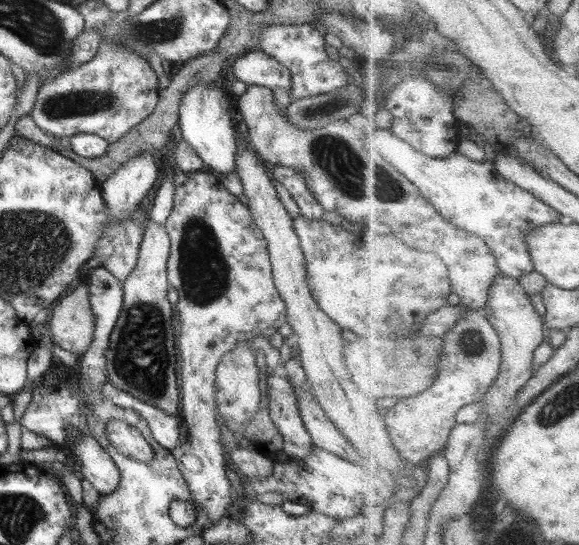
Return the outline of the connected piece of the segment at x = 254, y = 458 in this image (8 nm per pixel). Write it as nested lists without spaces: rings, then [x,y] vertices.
[[[222,444],[225,451],[229,452],[230,458],[237,464],[237,467],[245,473],[247,477],[267,477],[274,471],[274,459],[269,459],[261,452],[255,449],[245,449],[237,445],[236,449],[230,449],[225,444]]]

